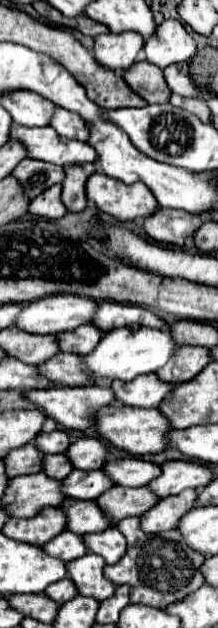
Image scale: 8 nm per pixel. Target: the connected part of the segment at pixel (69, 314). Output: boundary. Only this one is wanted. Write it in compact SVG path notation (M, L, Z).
M48 295L22 309L16 327L26 333L56 335L92 321L98 303L78 295Z

